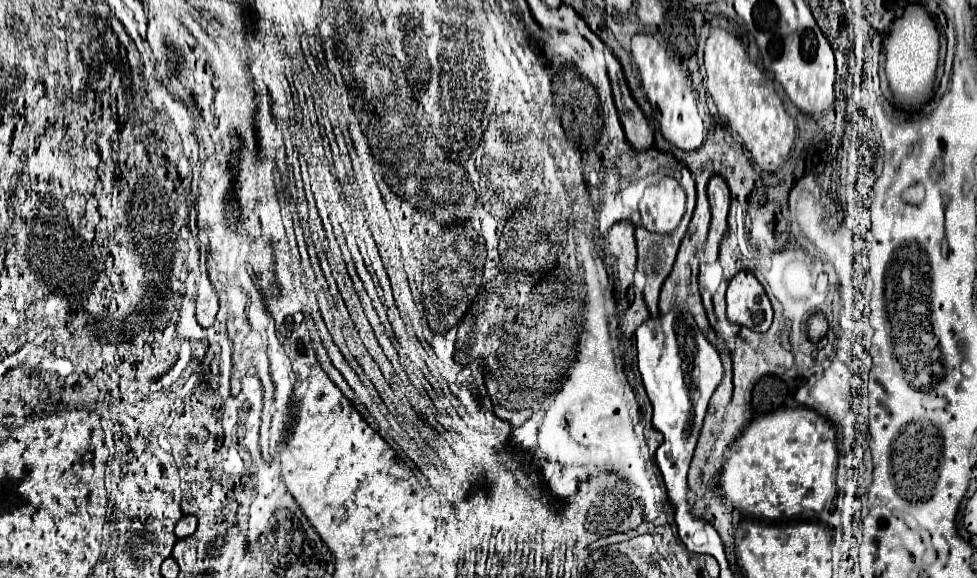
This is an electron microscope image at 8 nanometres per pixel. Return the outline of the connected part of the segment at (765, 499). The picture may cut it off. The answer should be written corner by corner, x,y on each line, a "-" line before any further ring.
778,409
760,419
754,419
742,435
730,445
724,467
720,471
720,487
724,497
740,511
756,517
778,519
792,517
802,511
822,511
836,497
836,431
832,423
814,409

